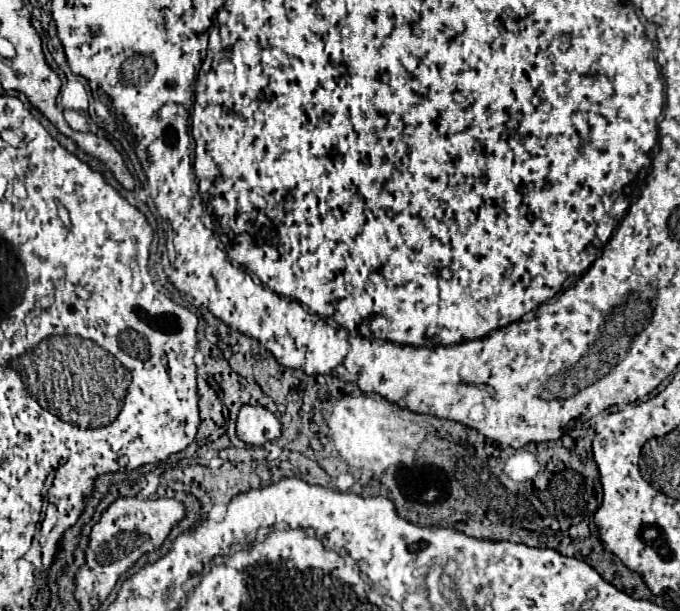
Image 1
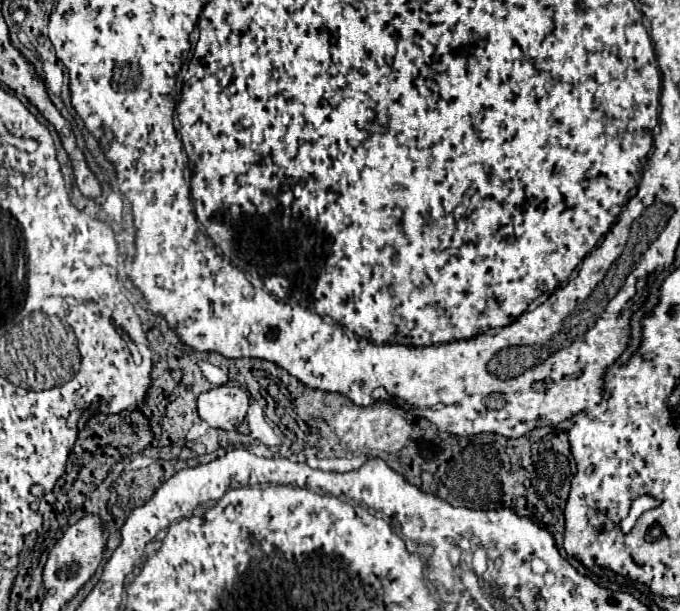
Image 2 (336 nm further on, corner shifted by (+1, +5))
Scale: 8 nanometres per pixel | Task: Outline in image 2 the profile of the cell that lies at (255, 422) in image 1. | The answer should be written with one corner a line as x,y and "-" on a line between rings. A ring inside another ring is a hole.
239,386
211,388
197,398
197,412
211,428
233,430
237,428
249,410
249,394

